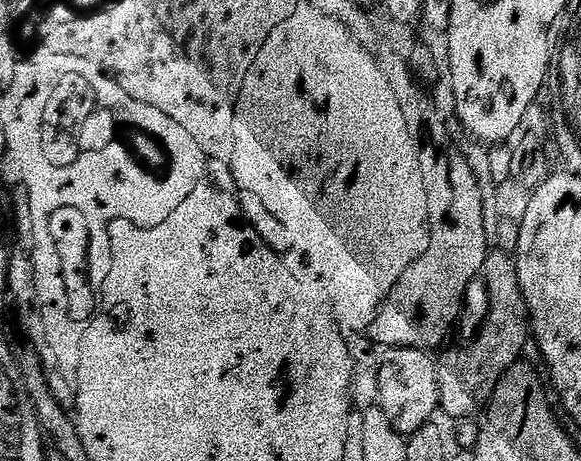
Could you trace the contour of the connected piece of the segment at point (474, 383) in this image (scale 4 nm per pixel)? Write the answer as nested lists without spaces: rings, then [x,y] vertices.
[[[491,249],[486,256],[486,262],[482,266],[482,273],[480,275],[481,281],[486,281],[486,298],[490,301],[490,311],[486,314],[486,323],[482,326],[482,331],[478,334],[478,339],[475,342],[470,342],[467,346],[462,346],[459,350],[452,350],[448,354],[444,355],[437,359],[438,364],[438,404],[441,410],[441,413],[444,415],[447,414],[448,417],[454,418],[453,420],[461,420],[464,418],[469,418],[471,416],[477,415],[477,410],[481,411],[483,407],[489,403],[489,400],[492,395],[494,395],[494,389],[499,380],[504,376],[504,372],[508,372],[508,368],[512,368],[514,362],[519,361],[523,357],[522,349],[526,346],[526,341],[529,343],[532,338],[532,327],[530,325],[530,309],[526,307],[526,301],[524,300],[524,292],[520,288],[520,276],[518,275],[518,263],[516,261],[515,255],[513,253],[505,254],[502,250]]]

